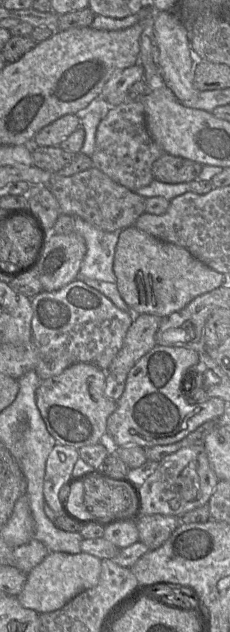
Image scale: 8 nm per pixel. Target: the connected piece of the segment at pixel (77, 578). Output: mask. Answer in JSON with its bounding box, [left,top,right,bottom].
[16,552,101,614]

